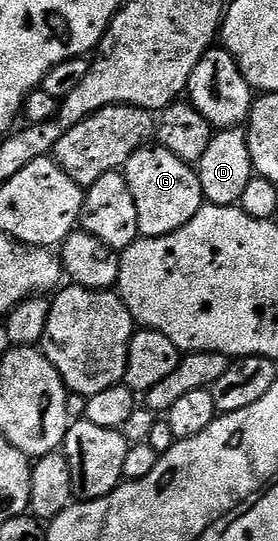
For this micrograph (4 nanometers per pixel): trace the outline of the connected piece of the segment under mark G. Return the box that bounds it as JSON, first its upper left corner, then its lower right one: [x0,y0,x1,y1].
[125,145,205,239]

